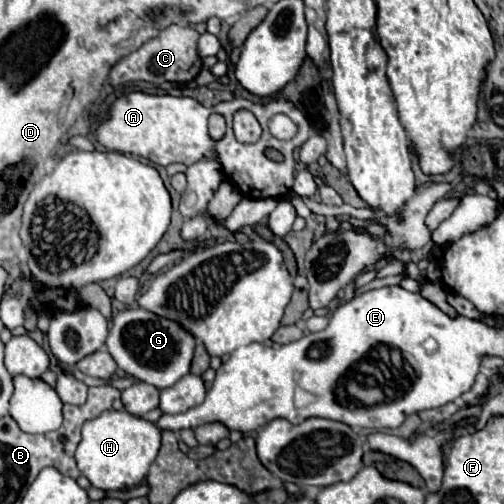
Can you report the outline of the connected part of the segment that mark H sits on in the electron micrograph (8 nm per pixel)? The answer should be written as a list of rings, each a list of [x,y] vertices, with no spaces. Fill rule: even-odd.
[[[107,410],[101,416],[83,424],[83,434],[75,452],[75,460],[81,474],[85,474],[95,488],[125,490],[135,488],[145,480],[147,470],[155,460],[159,448],[161,430],[153,422],[137,418],[125,410]]]

